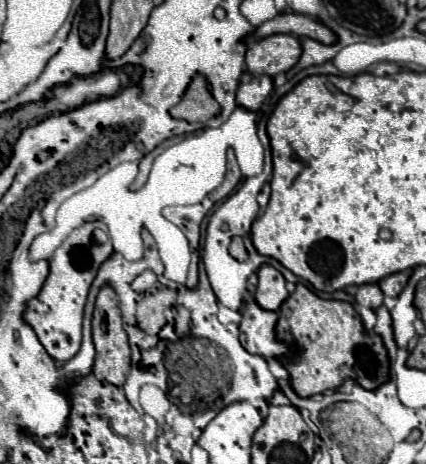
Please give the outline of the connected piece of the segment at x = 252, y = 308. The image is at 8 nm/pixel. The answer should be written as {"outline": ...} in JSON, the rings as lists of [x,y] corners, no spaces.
{"outline":[[[255,301],[245,305],[243,319],[239,323],[239,341],[241,345],[259,357],[265,359],[281,359],[289,345],[277,341],[277,313],[261,309]]]}

